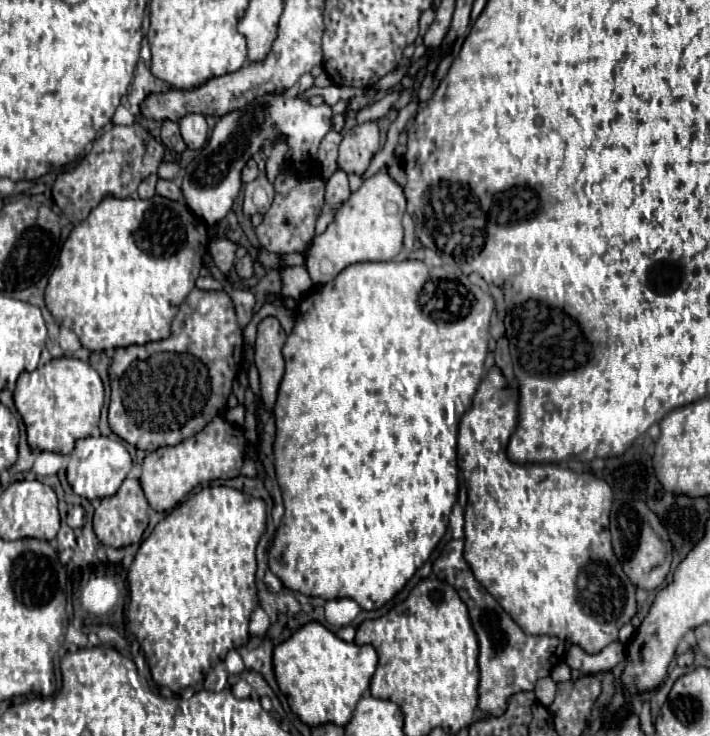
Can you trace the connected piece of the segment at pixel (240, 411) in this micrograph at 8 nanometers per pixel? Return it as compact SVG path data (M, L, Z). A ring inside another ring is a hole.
M237 405L234 408L228 408L223 416L227 417L227 421L231 421L234 425L243 425L243 421L245 421L245 407Z

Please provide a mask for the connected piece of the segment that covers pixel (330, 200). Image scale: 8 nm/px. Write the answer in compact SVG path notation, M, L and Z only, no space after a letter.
M337 169L329 181L327 181L327 187L325 187L325 207L317 219L317 227L315 227L315 235L321 235L327 225L333 221L333 213L341 207L343 201L349 199L349 183L347 183L347 173Z

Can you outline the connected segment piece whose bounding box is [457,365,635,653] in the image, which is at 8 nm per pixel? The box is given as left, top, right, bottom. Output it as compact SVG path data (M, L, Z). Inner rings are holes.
M493 365L485 379L481 381L481 387L473 399L473 407L463 415L459 423L459 435L457 435L457 465L463 473L463 481L467 487L467 509L465 509L465 561L473 569L477 581L507 609L511 619L527 633L527 635L555 635L559 639L565 639L569 643L579 645L587 653L599 653L605 645L617 641L617 631L621 625L629 623L635 615L635 585L629 581L629 577L623 573L621 561L617 559L613 545L611 545L611 533L609 533L609 513L613 503L613 491L607 485L605 479L585 473L585 471L573 471L561 465L545 465L545 467L525 467L525 465L513 465L507 459L507 443L511 433L517 427L519 417L519 387L517 383L507 381L503 371Z

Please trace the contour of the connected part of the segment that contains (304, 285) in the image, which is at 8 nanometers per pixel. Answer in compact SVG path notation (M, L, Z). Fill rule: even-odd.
M281 265L279 275L281 275L281 295L283 297L291 297L299 301L303 295L307 295L313 289L313 281L305 267Z

